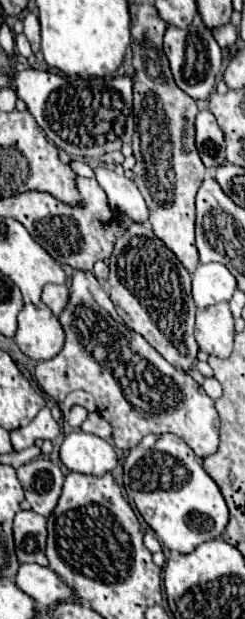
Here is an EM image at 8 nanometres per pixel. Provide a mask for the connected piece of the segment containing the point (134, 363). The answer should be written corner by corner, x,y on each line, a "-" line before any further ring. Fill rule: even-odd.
91,272
71,274
69,302
59,314
65,332
63,350
35,368
35,378
55,402
63,402
71,390
93,394
99,414
113,426
119,450
135,448
147,434
171,432
179,436
199,458
219,446
219,414
213,398
187,374
175,370
141,336
129,330
117,314
109,294
-
143,366
143,368
141,368

